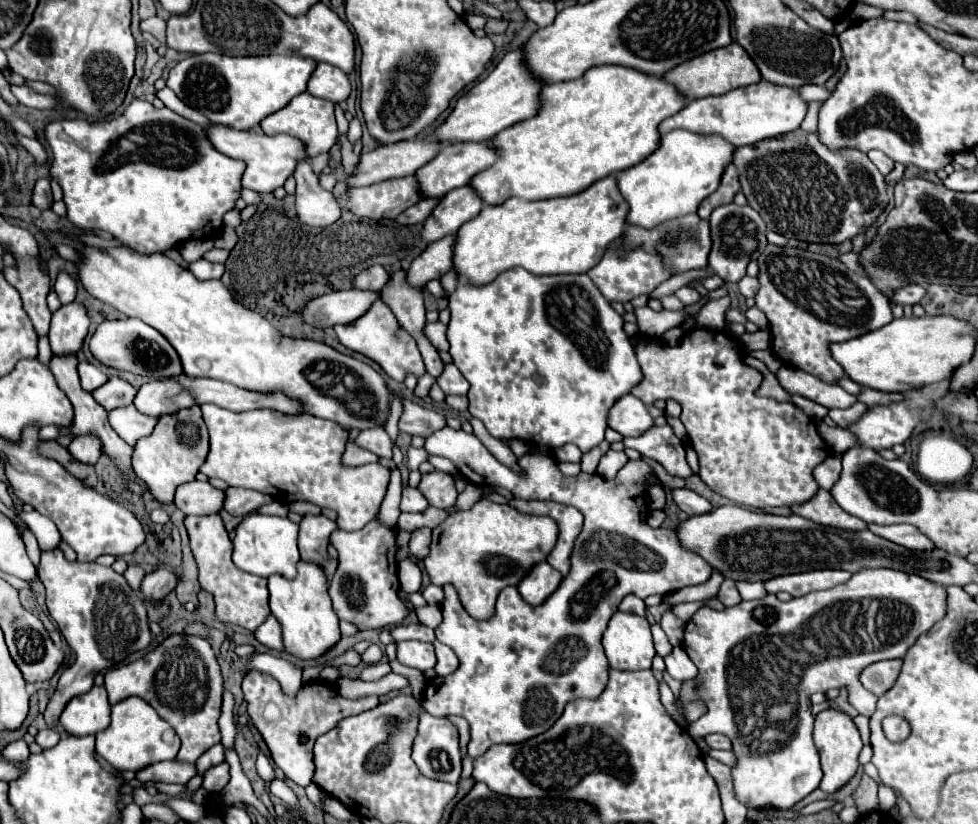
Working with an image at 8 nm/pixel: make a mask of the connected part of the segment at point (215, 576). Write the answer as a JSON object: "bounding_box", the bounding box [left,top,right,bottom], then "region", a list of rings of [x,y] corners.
{"bounding_box":[185,513,269,631],"region":[[[219,513],[203,515],[203,517],[185,517],[185,527],[191,539],[191,551],[199,569],[201,589],[209,591],[215,597],[219,621],[239,625],[247,631],[255,631],[259,623],[263,623],[265,617],[269,615],[267,579],[245,573],[239,567],[235,567],[235,563],[231,561],[231,541]]]}

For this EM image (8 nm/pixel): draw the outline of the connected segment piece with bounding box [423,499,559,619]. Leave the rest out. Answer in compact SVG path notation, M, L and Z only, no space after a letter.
M481 499L469 511L457 511L435 531L425 569L435 585L451 583L463 607L477 619L493 615L495 601L505 587L515 587L537 565L547 559L559 539L557 521L551 517L525 515L509 505Z

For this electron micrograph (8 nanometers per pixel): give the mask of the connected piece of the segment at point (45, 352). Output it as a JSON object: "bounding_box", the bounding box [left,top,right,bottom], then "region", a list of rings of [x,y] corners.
{"bounding_box":[38,337,52,369],"region":[[[41,337],[38,340],[38,359],[44,366],[49,369],[49,362],[52,356],[52,351],[49,345],[48,337]]]}

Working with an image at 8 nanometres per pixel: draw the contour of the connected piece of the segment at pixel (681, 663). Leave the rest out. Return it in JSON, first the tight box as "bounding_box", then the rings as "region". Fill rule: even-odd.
{"bounding_box":[665,645,697,681],"region":[[[679,645],[673,647],[671,655],[665,657],[665,665],[667,665],[667,673],[677,681],[691,681],[697,677],[695,663],[689,659],[685,649]]]}

